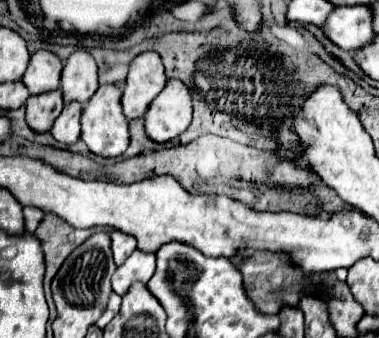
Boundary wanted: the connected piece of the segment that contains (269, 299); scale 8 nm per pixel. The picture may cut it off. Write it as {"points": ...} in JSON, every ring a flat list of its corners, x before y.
{"points":[[253,252,245,254,237,268,241,270,243,288,247,296,255,302,255,308,265,310,265,314,277,314,283,306,293,306,303,296,301,278,305,278,305,274,301,270,295,270,285,258,277,258,275,254,265,254,265,252]]}

